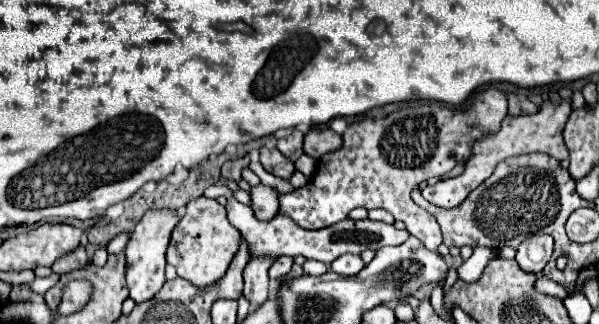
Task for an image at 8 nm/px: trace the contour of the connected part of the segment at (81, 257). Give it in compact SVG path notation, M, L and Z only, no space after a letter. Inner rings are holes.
M78 248L78 250L74 250L74 252L70 252L70 254L62 256L62 258L58 258L56 264L52 264L52 270L54 270L56 274L68 274L68 272L72 272L72 270L82 270L82 268L86 268L88 264L90 264L90 262L88 262L86 250L84 250L84 248Z

